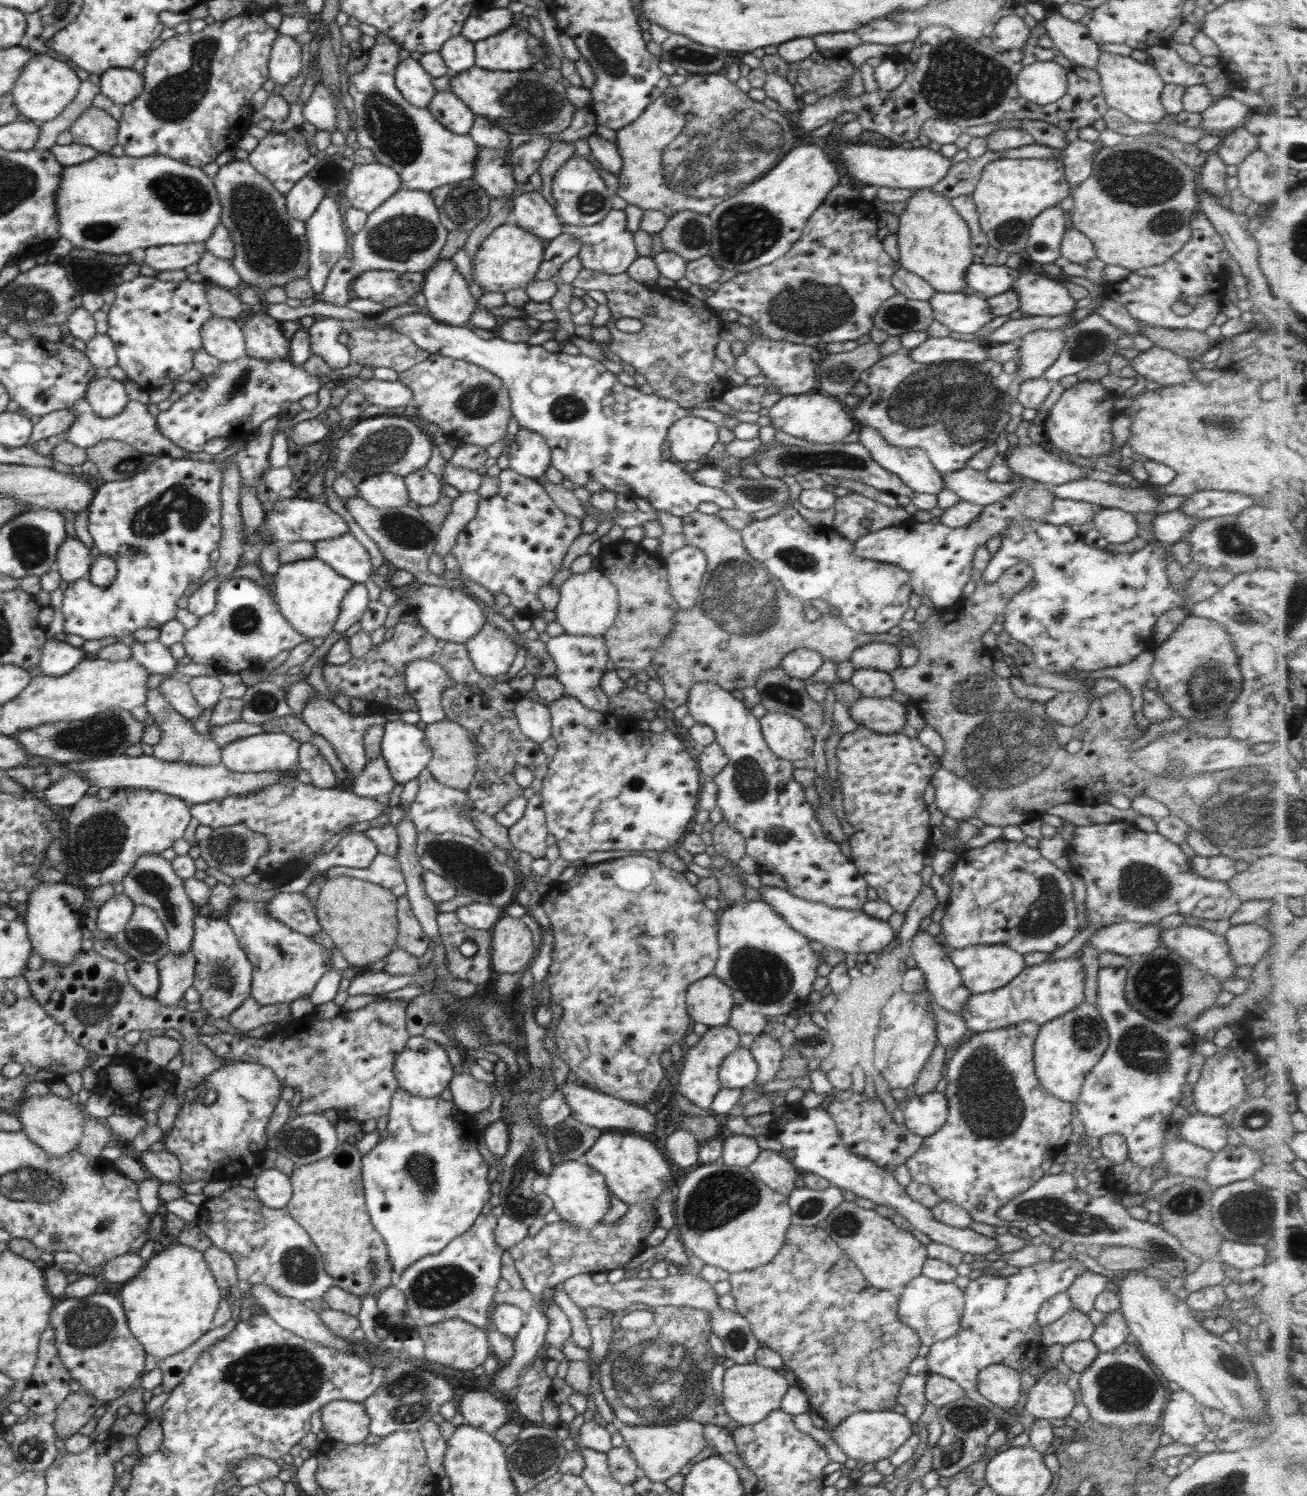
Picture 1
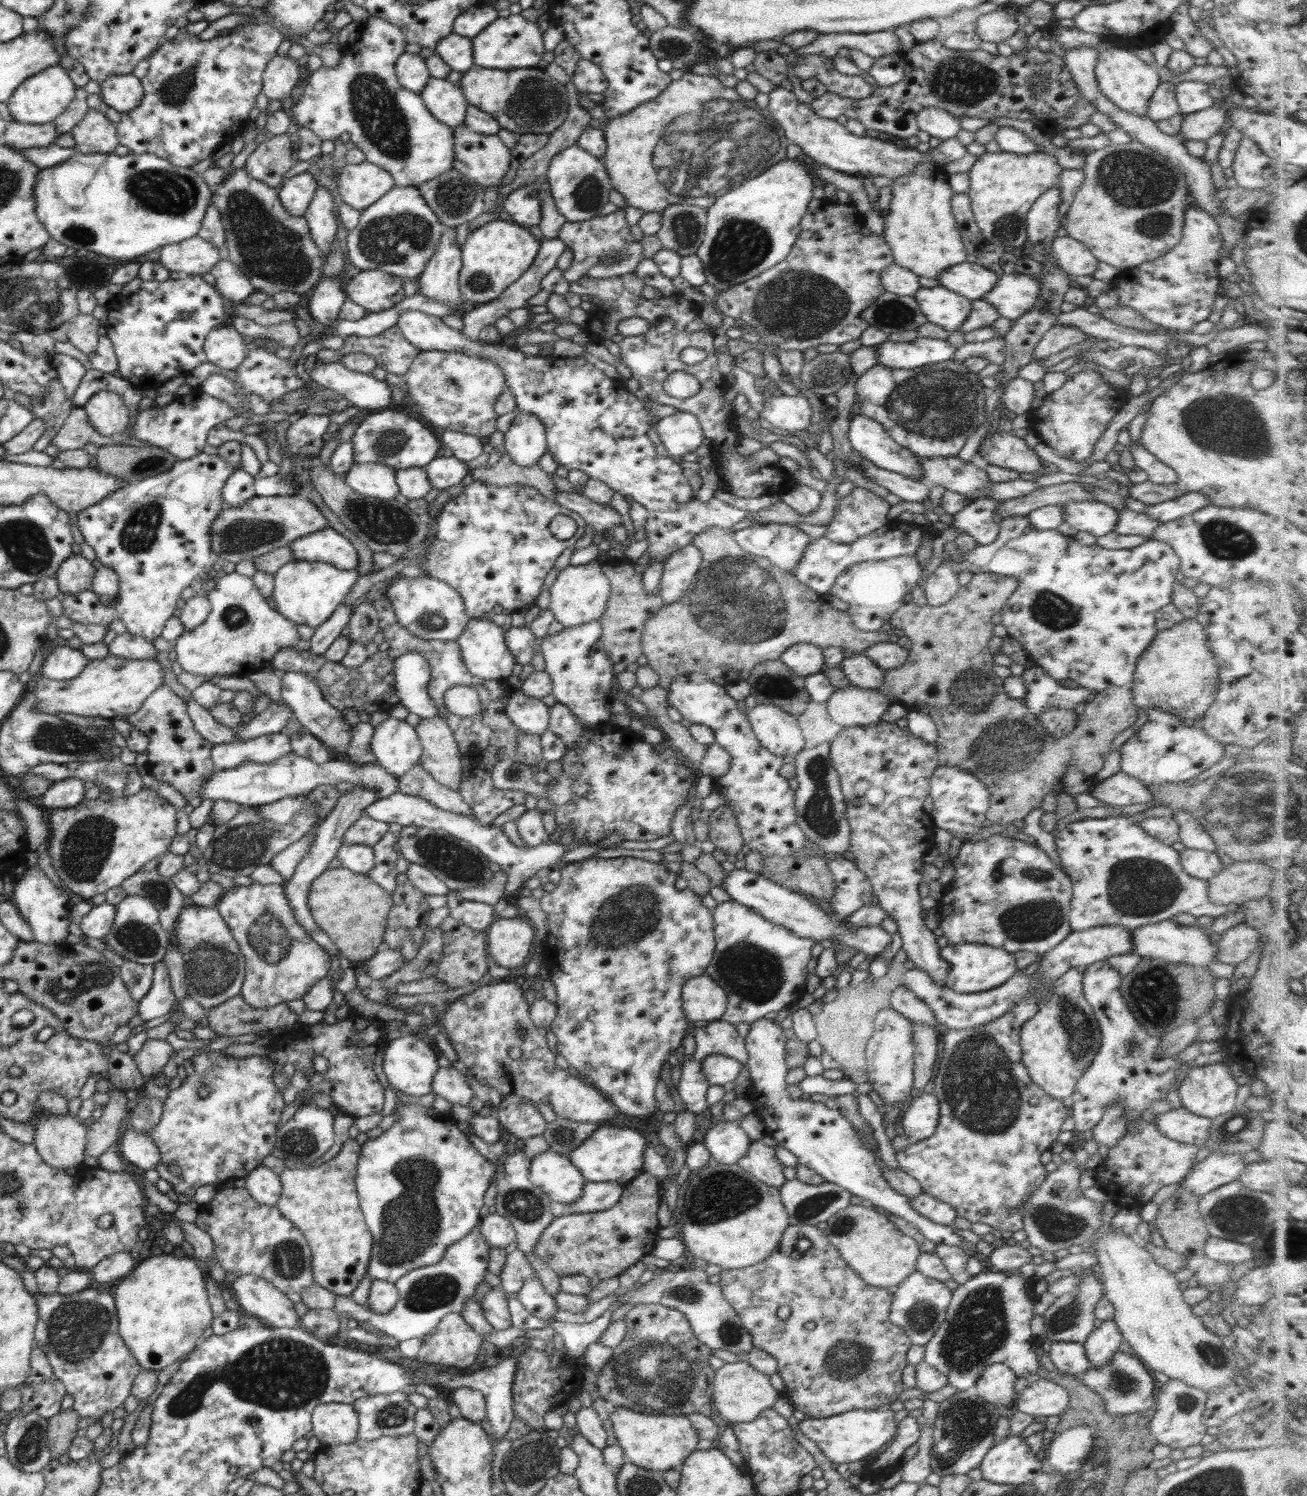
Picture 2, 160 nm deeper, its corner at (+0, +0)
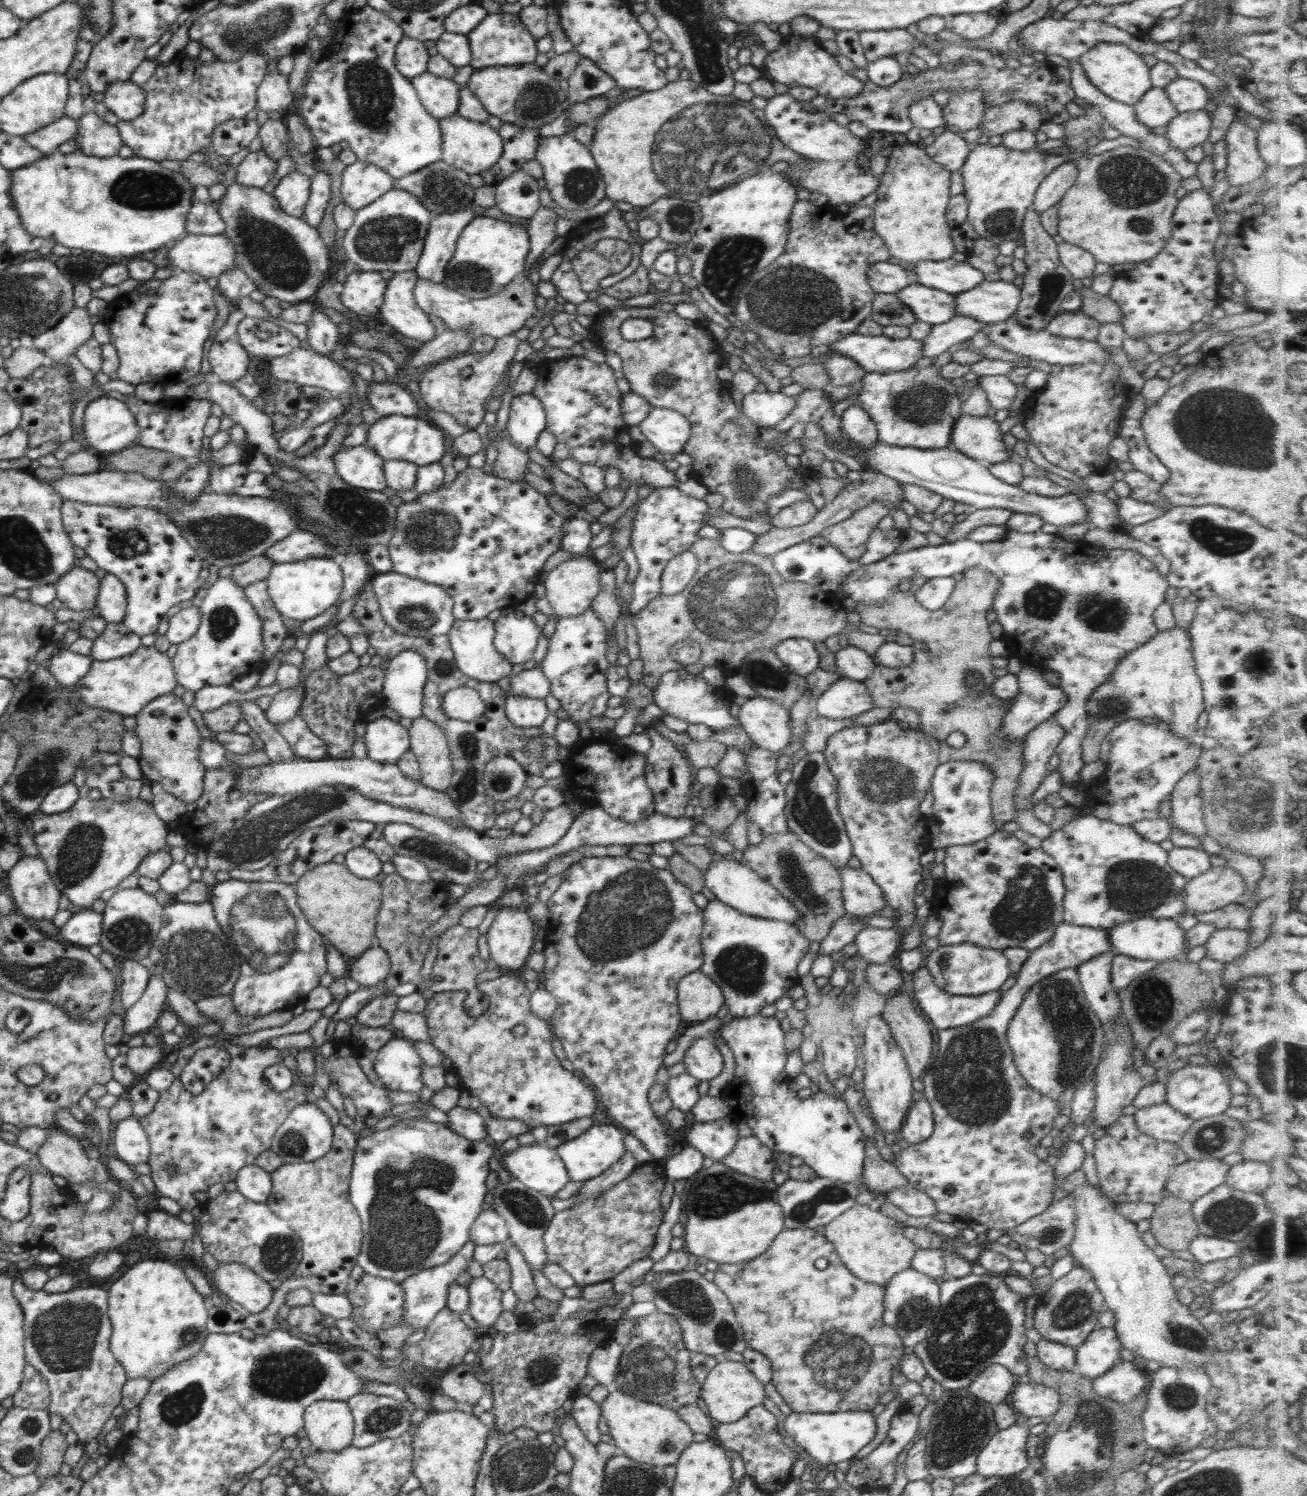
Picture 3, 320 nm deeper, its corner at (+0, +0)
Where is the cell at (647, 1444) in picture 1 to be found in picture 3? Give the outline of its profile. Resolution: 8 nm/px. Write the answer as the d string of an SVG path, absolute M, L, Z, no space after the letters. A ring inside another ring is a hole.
M610 1388L599 1407L609 1426L612 1443L636 1462L663 1468L675 1466L684 1449L694 1442L693 1430L677 1415L677 1411L642 1400L622 1389Z

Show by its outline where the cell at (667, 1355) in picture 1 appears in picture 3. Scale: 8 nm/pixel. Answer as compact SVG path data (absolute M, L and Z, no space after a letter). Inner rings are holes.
M657 1310L637 1317L630 1342L623 1345L619 1374L613 1387L675 1411L681 1406L701 1404L701 1385L690 1370L690 1356L674 1316Z

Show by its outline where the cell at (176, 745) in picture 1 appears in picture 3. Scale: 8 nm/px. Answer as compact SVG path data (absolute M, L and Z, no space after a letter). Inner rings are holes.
M174 693L152 699L136 716L134 733L140 738L141 754L137 758L141 773L158 782L170 794L184 802L196 802L203 791L205 766L199 761L200 742L204 740L188 715L187 706Z

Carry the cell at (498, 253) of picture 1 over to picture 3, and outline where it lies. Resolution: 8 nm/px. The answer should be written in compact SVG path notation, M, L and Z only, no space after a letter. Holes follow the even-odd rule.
M474 217L462 229L456 241L456 252L441 284L473 299L492 296L524 272L528 254L529 234L521 224L507 223L492 217Z

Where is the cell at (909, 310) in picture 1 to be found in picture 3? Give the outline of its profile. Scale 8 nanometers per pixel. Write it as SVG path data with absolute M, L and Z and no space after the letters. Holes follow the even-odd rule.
M876 293L871 304L870 319L882 326L909 327L917 321L916 315L895 294Z

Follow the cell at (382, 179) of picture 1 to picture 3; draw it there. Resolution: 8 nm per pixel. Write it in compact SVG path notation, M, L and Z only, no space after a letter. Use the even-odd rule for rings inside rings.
M361 161L354 162L342 172L341 201L357 211L394 188L394 182L378 166Z

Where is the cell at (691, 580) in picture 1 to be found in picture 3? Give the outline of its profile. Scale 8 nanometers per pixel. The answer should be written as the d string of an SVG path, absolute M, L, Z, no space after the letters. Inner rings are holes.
M692 551L671 558L661 574L661 592L666 596L678 595L688 586L697 572L698 559Z

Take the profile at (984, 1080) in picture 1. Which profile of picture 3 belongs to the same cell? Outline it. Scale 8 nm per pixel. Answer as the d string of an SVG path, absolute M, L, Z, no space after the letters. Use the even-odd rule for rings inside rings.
M1060 923L1054 929L1054 934L1041 947L1029 951L1015 984L1001 996L988 1016L969 1025L938 1029L936 1058L920 1079L924 1084L924 1098L928 1100L934 1113L933 1134L919 1145L902 1149L900 1154L894 1155L896 1159L893 1162L910 1185L934 1200L938 1213L1007 1233L1008 1230L1044 1213L1044 1210L1053 1204L1056 1190L1055 1172L1052 1166L1036 1156L1035 1150L1044 1136L1050 1134L1054 1119L1062 1115L1062 1111L1056 1100L1034 1090L1018 1072L1007 1041L1007 1028L1033 984L1062 969L1076 969L1079 964L1107 952L1119 954L1109 943L1107 929ZM946 1188L952 1188L953 1193L947 1193Z

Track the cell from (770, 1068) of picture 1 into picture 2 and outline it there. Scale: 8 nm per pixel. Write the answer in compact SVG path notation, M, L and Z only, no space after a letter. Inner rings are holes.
M758 1019L750 1025L750 1030L745 1036L745 1047L748 1052L748 1061L744 1068L747 1076L752 1081L750 1092L745 1096L754 1105L753 1113L758 1115L764 1123L765 1136L771 1136L778 1142L778 1146L790 1151L797 1159L798 1164L810 1168L817 1172L825 1181L839 1184L854 1196L860 1196L863 1200L869 1200L873 1206L883 1212L900 1216L903 1220L910 1222L926 1239L935 1242L937 1245L944 1243L946 1246L965 1247L967 1242L960 1237L957 1228L950 1225L934 1223L928 1218L922 1217L910 1204L909 1198L900 1192L896 1192L889 1182L883 1177L882 1169L878 1164L878 1156L873 1152L860 1146L858 1135L853 1130L852 1124L841 1116L841 1112L829 1102L812 1102L812 1100L792 1099L786 1091L786 1076L788 1065L786 1064L786 1041L787 1038L782 1033L782 1027L770 1019Z

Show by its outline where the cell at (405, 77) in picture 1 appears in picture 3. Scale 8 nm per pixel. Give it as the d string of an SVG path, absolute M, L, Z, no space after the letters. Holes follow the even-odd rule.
M404 35L396 45L395 67L408 79L427 70L429 58L424 41Z

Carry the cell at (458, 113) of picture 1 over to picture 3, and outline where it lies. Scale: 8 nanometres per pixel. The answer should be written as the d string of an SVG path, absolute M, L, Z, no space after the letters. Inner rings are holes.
M426 70L410 81L418 93L420 102L431 116L442 120L457 113L460 85L452 79L436 76Z

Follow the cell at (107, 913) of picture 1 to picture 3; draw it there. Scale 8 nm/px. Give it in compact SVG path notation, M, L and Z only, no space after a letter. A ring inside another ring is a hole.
M90 909L79 910L59 928L63 940L78 947L89 948L99 944L102 934L102 913Z

